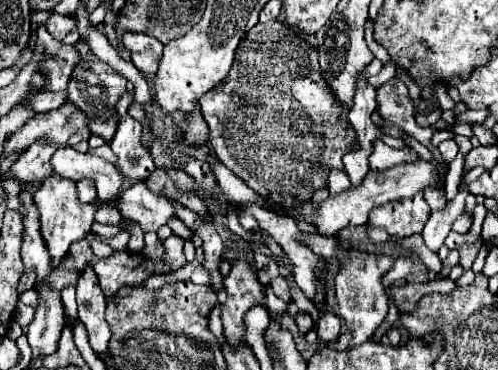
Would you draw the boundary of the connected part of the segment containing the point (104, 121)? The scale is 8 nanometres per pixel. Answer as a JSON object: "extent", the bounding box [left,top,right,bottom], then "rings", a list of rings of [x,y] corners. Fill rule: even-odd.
{"extent":[68,41,128,143],"rings":[[[78,41],[74,47],[82,55],[82,63],[74,69],[74,75],[70,77],[70,83],[68,83],[70,103],[76,105],[82,113],[86,113],[90,133],[98,135],[106,143],[110,143],[112,137],[114,137],[114,133],[116,133],[116,127],[118,127],[116,105],[118,105],[118,99],[126,93],[126,83],[128,81],[122,75],[118,75],[112,67],[108,67],[106,63],[102,63],[98,57],[94,57],[92,49],[88,47],[88,43]]]}

